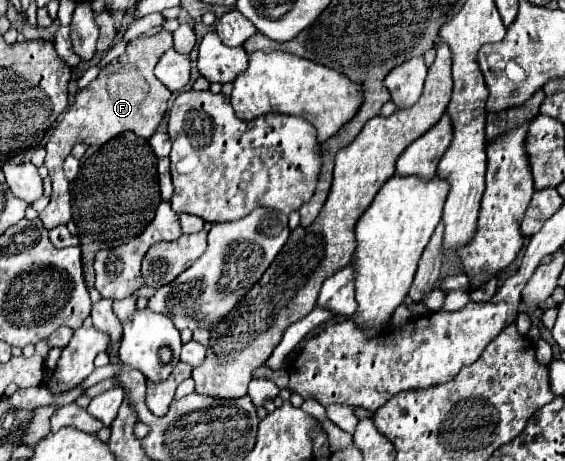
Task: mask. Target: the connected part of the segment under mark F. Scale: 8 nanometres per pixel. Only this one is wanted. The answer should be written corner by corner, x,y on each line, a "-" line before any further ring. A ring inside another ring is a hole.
160,31
152,37
136,37
128,43
126,51
118,59
108,63
88,87
78,89
74,105
64,113
62,121
58,123
58,127
54,129
52,137
46,143
44,165
50,171
52,197
50,205
40,213
40,219
48,229
66,225
72,219
70,183
64,175
63,163
76,143
100,147
102,143
114,139
124,131
134,131
144,139
156,133
168,109
170,89
162,81
158,81
158,77
154,75
154,67
160,55
170,47
172,47
172,33
168,31
-
142,79
146,79
146,87
142,87

